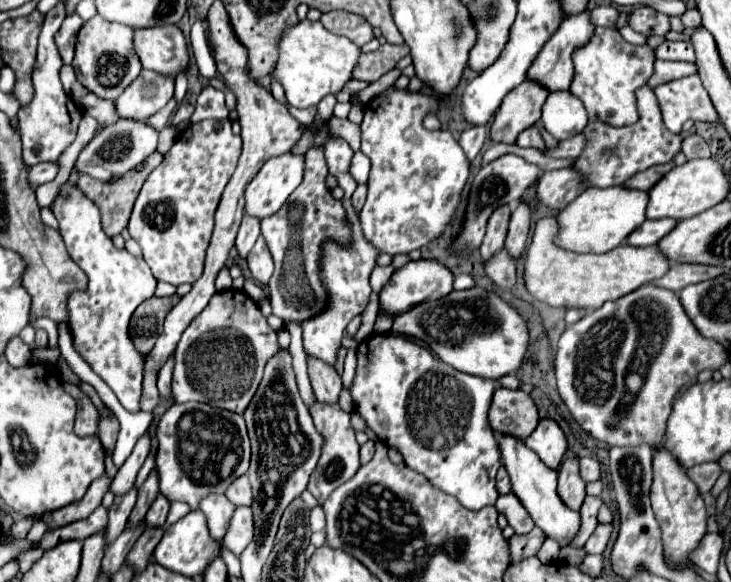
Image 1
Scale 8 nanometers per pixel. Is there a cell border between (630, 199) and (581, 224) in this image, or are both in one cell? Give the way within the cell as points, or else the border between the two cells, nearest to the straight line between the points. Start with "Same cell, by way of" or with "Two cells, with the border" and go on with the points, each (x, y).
Same cell, by way of (614, 223)

